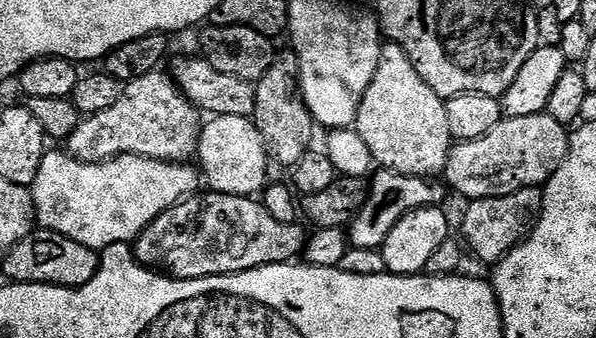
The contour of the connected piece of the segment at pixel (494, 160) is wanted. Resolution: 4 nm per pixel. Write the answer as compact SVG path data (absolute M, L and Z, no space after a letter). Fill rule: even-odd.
M546 114L504 118L485 138L456 143L447 159L446 183L468 201L517 194L517 190L546 185L567 157L568 129Z

